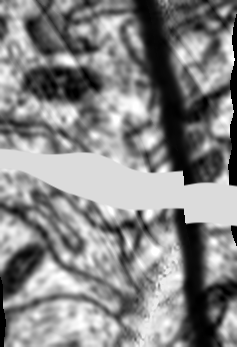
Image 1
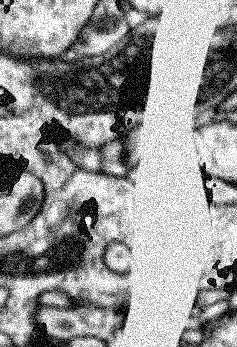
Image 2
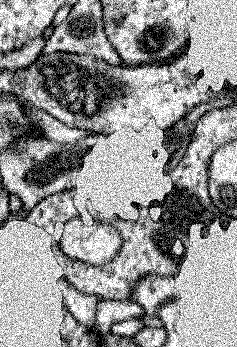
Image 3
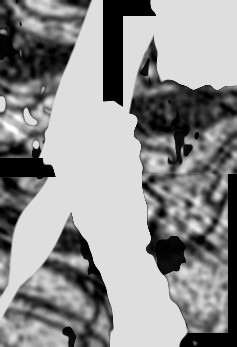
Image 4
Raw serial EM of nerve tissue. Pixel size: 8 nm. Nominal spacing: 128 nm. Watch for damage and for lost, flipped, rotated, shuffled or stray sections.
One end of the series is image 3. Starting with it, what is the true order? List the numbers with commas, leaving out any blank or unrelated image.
3, 2, 4, 1

